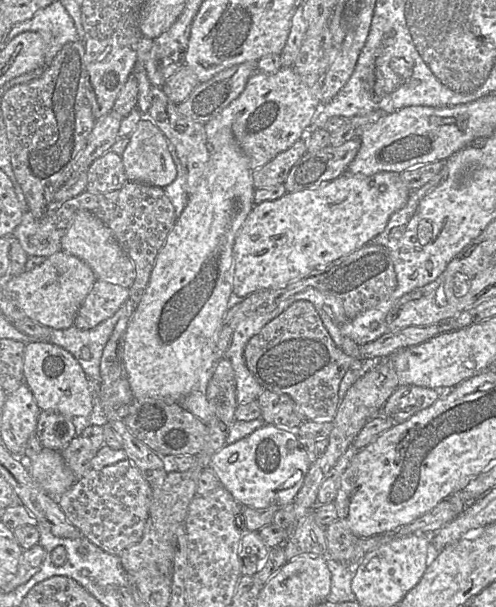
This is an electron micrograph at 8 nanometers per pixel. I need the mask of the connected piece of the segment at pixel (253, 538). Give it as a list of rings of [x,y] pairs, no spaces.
[[[245,532],[239,547],[240,569],[243,576],[252,576],[267,561],[271,549],[258,532]]]

